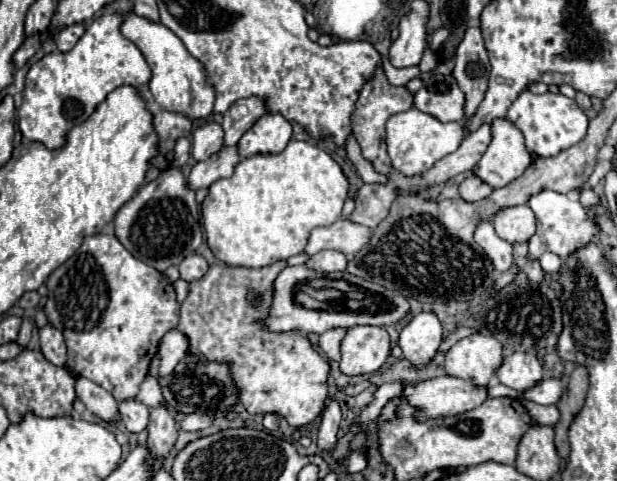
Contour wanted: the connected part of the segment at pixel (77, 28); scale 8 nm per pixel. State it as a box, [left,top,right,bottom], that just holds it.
[55,23,85,51]

